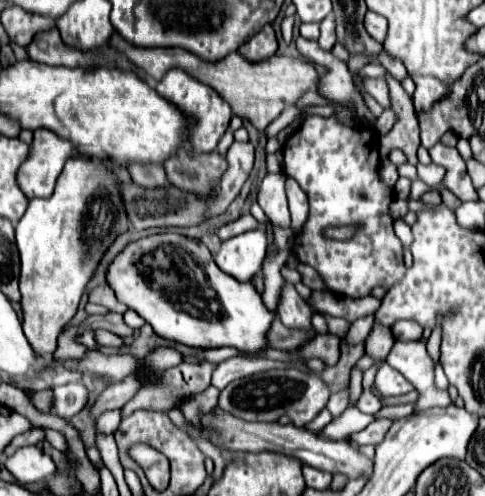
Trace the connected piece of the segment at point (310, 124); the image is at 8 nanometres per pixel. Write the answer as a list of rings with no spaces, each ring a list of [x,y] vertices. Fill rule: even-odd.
[[[307,116],[303,126],[289,136],[289,140],[283,148],[283,172],[297,180],[301,190],[309,198],[309,220],[303,224],[299,238],[295,236],[293,254],[299,258],[299,262],[305,262],[313,266],[323,284],[329,292],[349,296],[349,298],[363,298],[369,296],[375,286],[391,288],[397,284],[405,274],[403,264],[403,244],[393,232],[393,218],[389,214],[389,204],[393,202],[393,190],[381,180],[379,176],[379,136],[373,126],[361,126],[353,128],[347,124],[341,124],[339,120],[323,118],[323,116]],[[329,226],[357,226],[357,232],[353,238],[345,242],[327,240],[323,238],[323,230]]]

